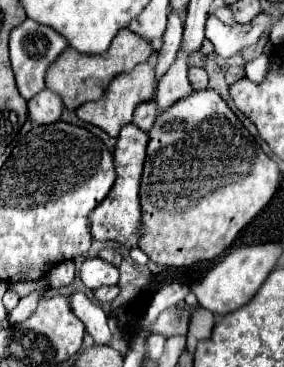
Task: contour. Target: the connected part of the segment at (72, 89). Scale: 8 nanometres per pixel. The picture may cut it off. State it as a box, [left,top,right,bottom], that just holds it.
[45,28,153,110]

